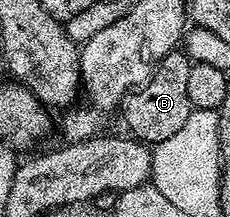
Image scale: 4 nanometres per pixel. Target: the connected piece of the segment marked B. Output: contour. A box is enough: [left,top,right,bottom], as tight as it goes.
[120,49,192,145]

